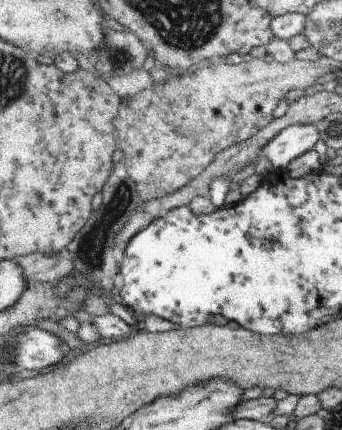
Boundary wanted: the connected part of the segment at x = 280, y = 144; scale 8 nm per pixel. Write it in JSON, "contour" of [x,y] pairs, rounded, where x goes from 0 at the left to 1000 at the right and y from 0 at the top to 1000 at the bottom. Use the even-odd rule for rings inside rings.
{"contour":[[[865,288],[830,298],[766,351],[763,365],[751,372],[751,381],[740,381],[728,391],[728,400],[760,391],[778,381],[795,381],[801,391],[833,391],[848,384],[848,374],[860,374],[877,360],[889,360],[895,351],[918,347],[918,337],[939,323],[939,309],[927,288]]]}

